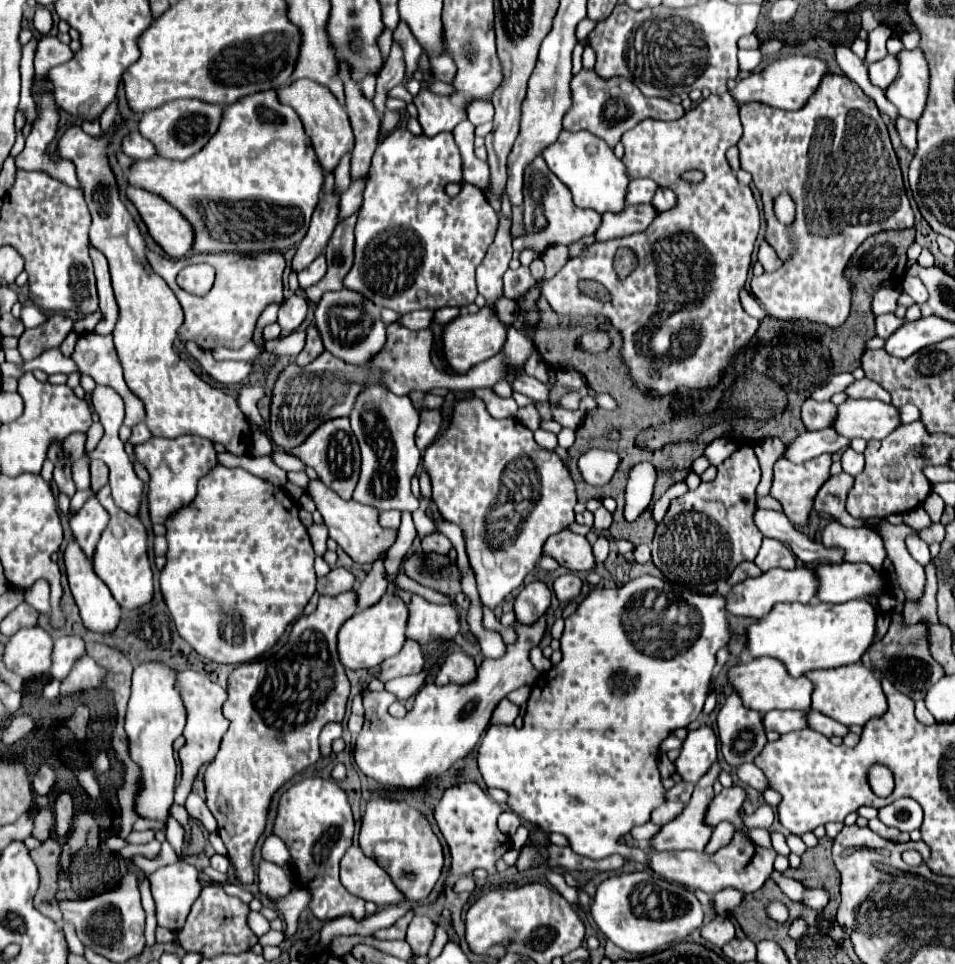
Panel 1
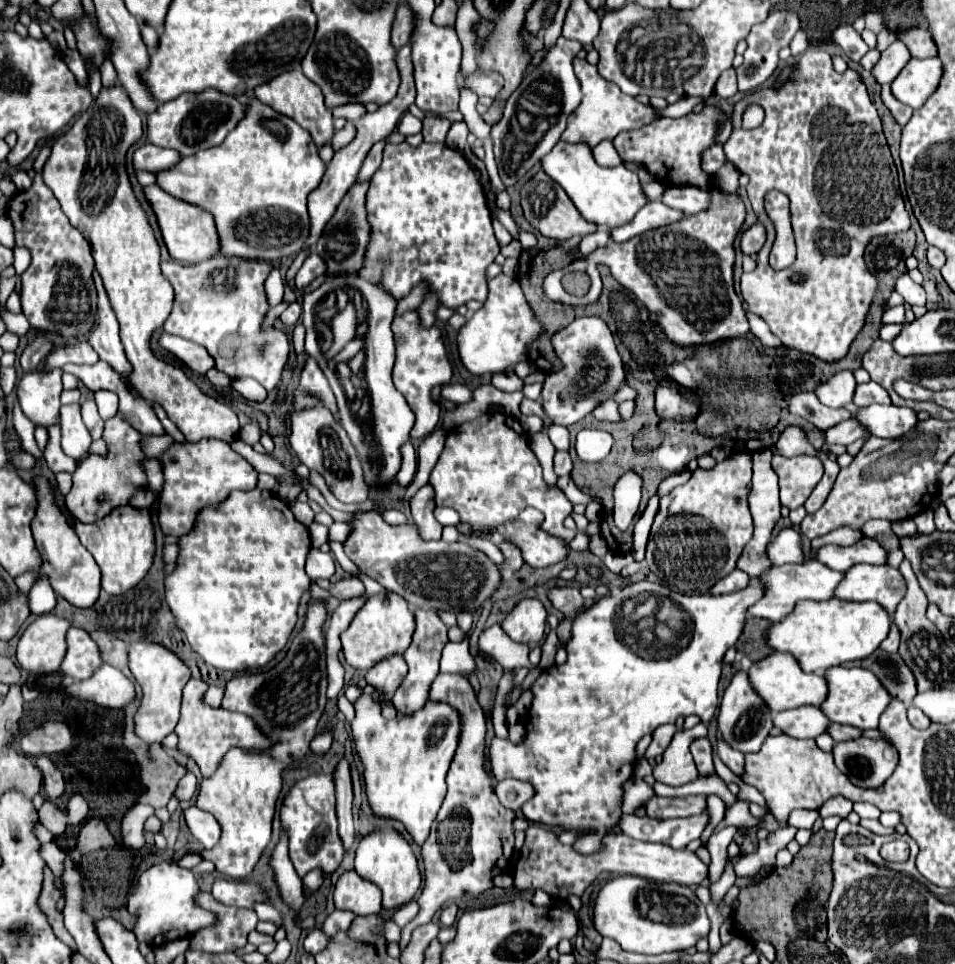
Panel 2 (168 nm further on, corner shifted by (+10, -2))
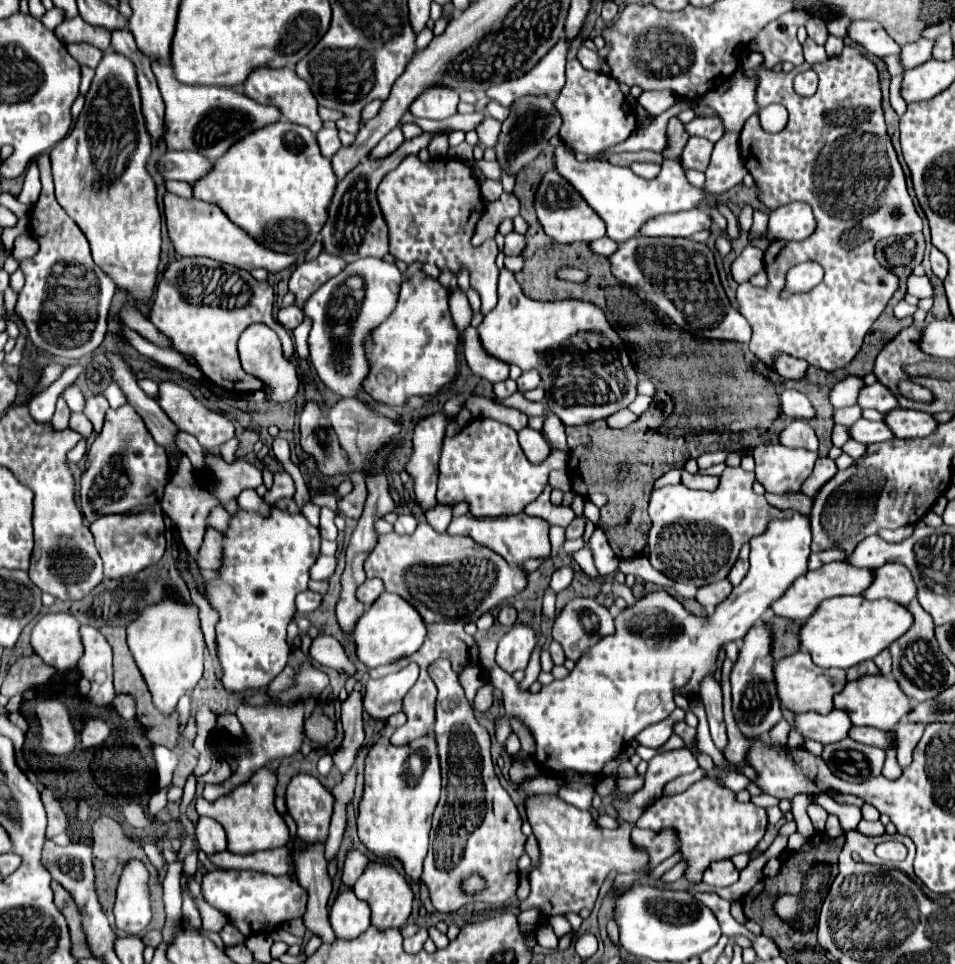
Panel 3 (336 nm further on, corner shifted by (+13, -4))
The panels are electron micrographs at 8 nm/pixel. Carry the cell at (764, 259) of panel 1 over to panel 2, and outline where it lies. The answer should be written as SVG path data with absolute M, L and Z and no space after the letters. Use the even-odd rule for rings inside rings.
M755 223L753 227L749 227L743 233L743 237L741 237L741 251L743 251L743 255L759 253L763 243L765 243L765 229L763 229L761 223Z

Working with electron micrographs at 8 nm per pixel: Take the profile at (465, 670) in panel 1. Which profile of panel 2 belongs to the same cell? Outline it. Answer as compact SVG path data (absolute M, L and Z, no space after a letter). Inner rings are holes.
M439 673L435 681L431 683L429 699L433 701L445 701L451 707L455 707L461 715L463 729L457 753L451 761L446 776L447 795L443 799L443 805L439 809L439 815L435 819L435 825L431 827L431 833L427 841L423 843L423 863L425 863L425 887L419 895L419 913L413 921L409 921L401 929L401 945L405 947L407 939L411 937L411 931L419 925L425 925L433 919L433 915L449 901L455 901L463 895L479 895L485 889L491 887L491 877L495 873L501 873L507 867L507 861L513 853L513 827L511 821L515 813L511 809L505 809L493 791L493 777L485 769L485 715L481 705L477 703L477 695L469 683L469 679L461 673ZM457 817L469 817L469 829L465 833L447 833L447 837L441 837L437 833L437 827L445 819L457 819Z

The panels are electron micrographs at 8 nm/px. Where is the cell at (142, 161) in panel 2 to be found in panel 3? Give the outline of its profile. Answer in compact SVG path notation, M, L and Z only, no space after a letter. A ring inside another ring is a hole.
M170 151L160 159L160 173L164 179L194 183L210 171L212 161L194 151Z

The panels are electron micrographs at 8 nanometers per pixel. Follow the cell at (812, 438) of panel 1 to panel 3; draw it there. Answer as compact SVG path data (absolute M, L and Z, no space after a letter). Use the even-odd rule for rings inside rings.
M858 419L850 427L850 435L852 435L852 439L856 439L860 443L866 443L866 445L888 441L888 439L894 437L892 429L888 429L888 425L884 421L872 423L872 421L866 421L866 419Z

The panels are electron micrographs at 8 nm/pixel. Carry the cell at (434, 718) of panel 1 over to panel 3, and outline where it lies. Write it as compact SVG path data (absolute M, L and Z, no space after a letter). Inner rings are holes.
M434 735L394 747L380 739L366 757L366 785L358 813L358 837L380 859L398 859L404 873L420 881L422 861L428 851L432 811L440 799L440 761Z

